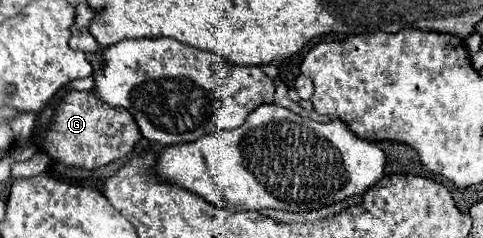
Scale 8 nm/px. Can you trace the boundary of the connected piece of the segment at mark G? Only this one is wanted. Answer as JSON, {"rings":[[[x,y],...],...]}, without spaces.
{"rings":[[[70,91],[60,101],[54,123],[46,129],[46,133],[42,133],[40,145],[52,159],[66,165],[98,169],[128,155],[140,139],[140,129],[136,127],[130,111],[124,111],[124,107],[106,107],[106,103],[100,103],[92,91]]]}

